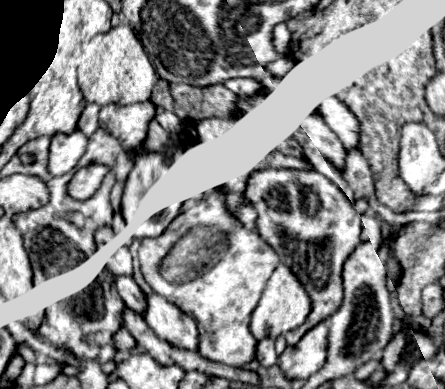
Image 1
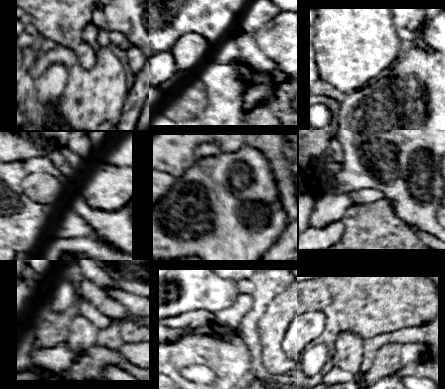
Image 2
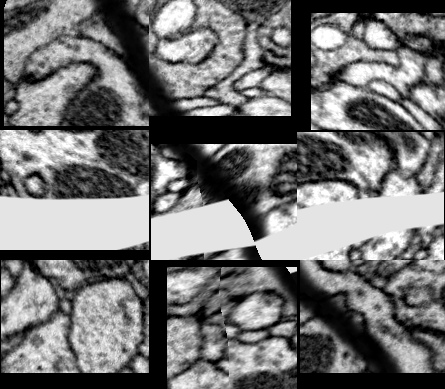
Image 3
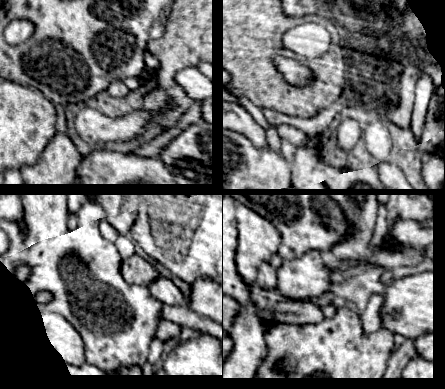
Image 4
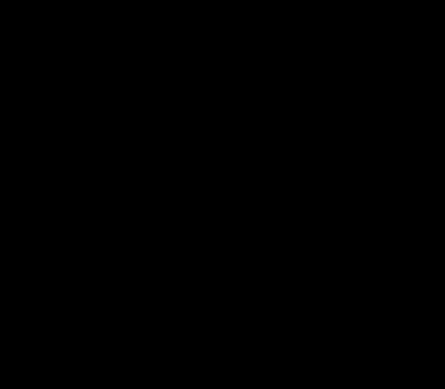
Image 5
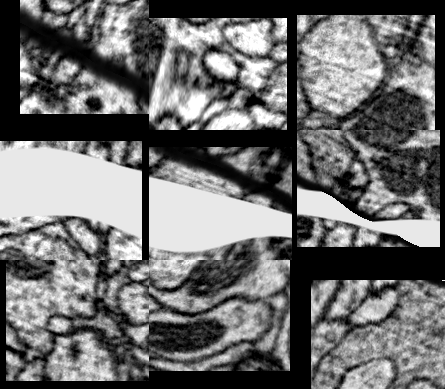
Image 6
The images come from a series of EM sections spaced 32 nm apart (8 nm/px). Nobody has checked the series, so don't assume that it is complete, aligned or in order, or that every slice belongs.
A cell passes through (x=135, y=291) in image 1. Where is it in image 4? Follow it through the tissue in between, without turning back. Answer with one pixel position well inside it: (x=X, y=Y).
(x=163, y=287)

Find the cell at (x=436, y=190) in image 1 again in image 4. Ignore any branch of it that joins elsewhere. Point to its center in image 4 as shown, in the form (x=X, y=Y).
(x=294, y=73)

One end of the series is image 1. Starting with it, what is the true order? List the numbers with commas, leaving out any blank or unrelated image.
1, 6, 2, 3, 4

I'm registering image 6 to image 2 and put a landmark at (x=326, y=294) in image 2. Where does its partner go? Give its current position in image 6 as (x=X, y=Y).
(x=394, y=342)

